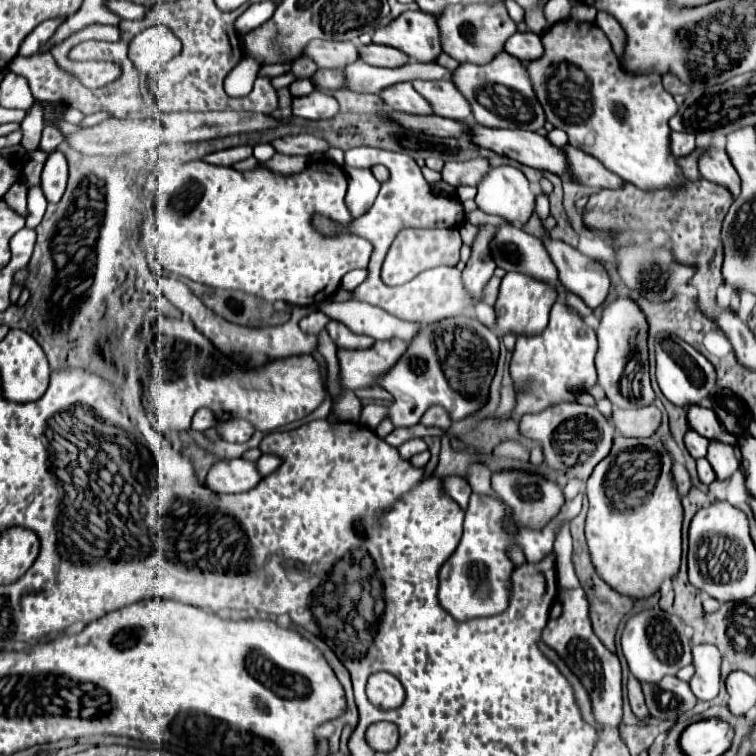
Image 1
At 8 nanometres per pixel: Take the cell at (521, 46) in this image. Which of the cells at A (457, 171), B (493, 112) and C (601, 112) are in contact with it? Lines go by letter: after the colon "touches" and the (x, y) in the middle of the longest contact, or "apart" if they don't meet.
A: apart
B: touches (515, 56)
C: touches (541, 52)

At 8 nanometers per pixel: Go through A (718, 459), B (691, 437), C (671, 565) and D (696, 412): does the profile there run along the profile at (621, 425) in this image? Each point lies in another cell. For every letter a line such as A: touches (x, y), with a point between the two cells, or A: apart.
A: apart
B: apart
C: touches (631, 437)
D: apart

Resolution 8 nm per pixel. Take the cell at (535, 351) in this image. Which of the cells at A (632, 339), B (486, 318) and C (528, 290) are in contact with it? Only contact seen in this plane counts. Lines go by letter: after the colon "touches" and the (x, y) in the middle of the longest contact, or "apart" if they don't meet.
A: touches (595, 354)
B: apart
C: touches (545, 326)

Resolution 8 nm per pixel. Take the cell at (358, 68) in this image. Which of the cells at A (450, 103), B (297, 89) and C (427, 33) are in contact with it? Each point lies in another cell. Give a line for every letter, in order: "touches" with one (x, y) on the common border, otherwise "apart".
A: touches (431, 80)
B: apart
C: touches (421, 61)

